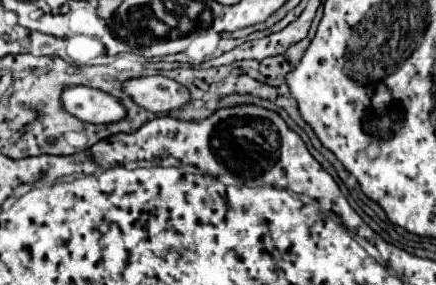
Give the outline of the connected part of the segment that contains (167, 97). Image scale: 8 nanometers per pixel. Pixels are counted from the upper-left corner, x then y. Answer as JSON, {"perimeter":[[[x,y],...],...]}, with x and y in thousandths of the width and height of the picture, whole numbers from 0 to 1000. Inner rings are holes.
{"perimeter":[[[333,267],[296,281],[287,288],[287,323],[319,372],[356,400],[420,379],[438,351],[438,330],[420,295],[378,267]]]}

